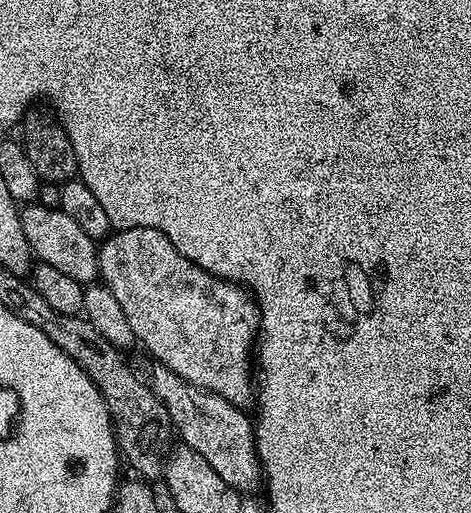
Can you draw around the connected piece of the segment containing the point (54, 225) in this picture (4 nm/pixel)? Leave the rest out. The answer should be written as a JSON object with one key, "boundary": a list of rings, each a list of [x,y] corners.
{"boundary":[[[38,201],[24,206],[19,212],[21,229],[25,229],[25,241],[38,262],[53,265],[60,273],[73,277],[73,281],[90,285],[99,279],[99,247],[96,240],[87,236],[85,229],[58,207],[46,207]]]}

